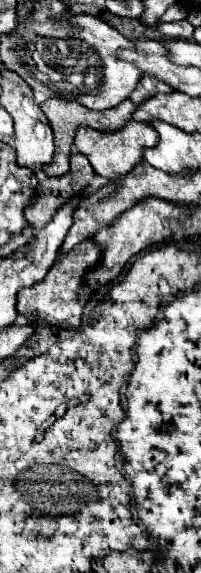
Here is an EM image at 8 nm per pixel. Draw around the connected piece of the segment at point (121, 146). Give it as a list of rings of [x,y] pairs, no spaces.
[[[129,121],[121,131],[113,133],[101,133],[89,127],[81,127],[75,137],[75,147],[79,149],[79,153],[83,153],[91,161],[91,167],[97,175],[109,181],[125,177],[127,171],[131,171],[135,165],[139,165],[139,161],[143,161],[143,149],[155,147],[157,143],[159,135],[155,133],[155,129],[147,123],[137,123],[137,121]]]

